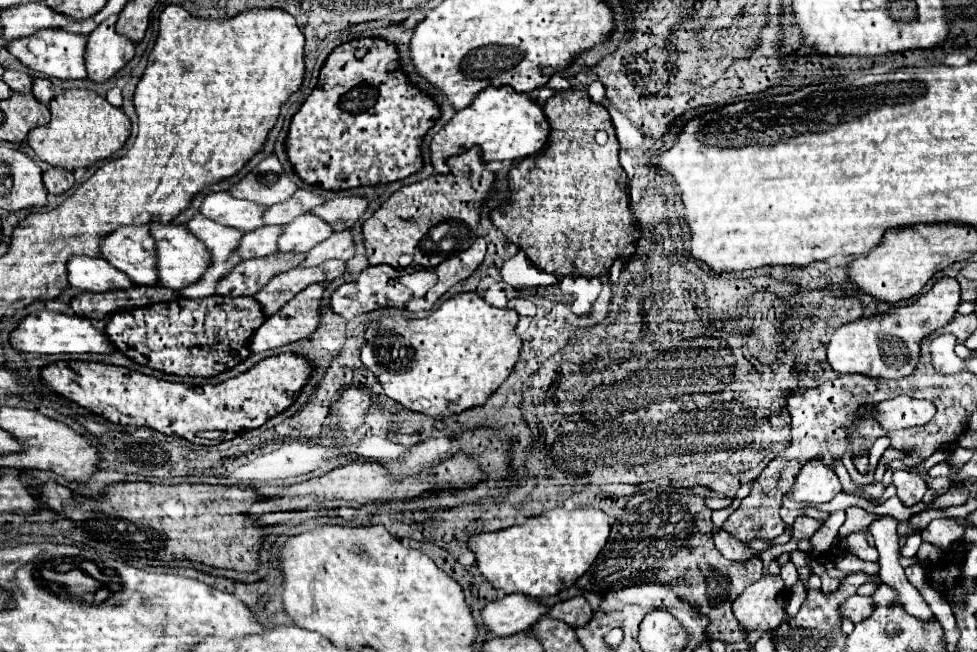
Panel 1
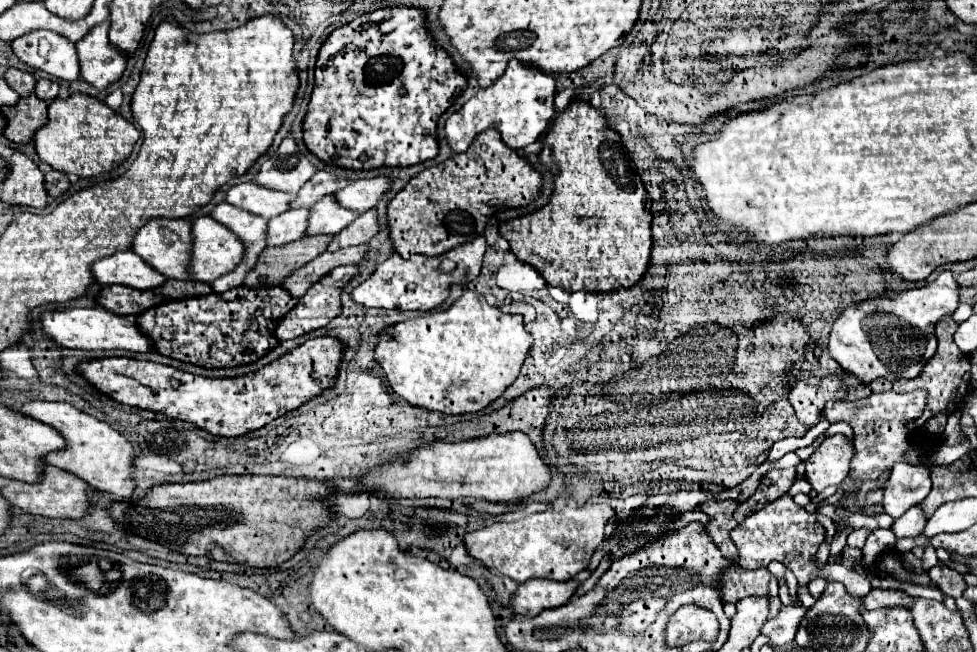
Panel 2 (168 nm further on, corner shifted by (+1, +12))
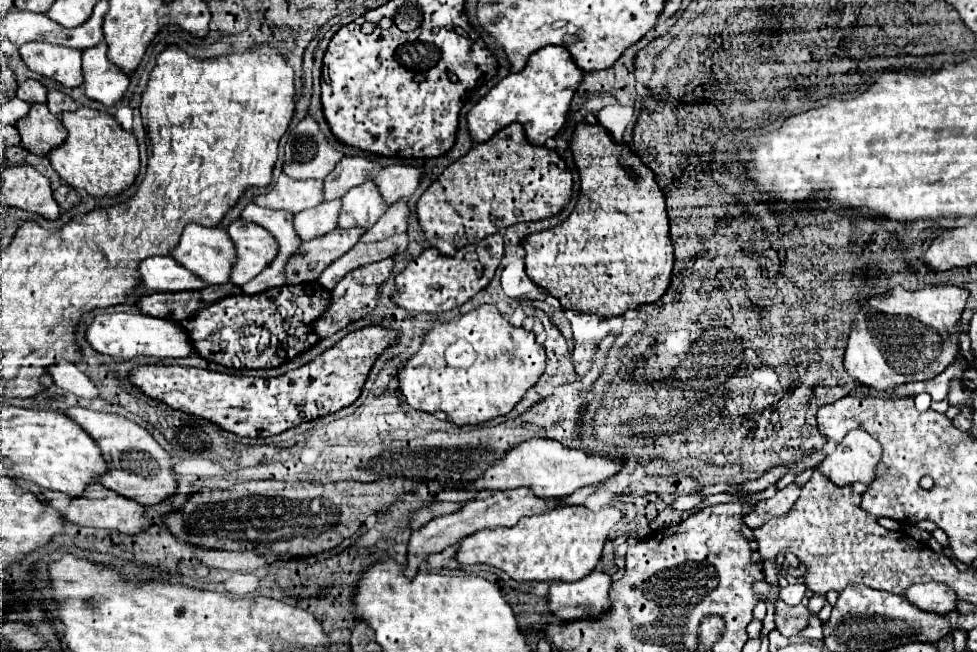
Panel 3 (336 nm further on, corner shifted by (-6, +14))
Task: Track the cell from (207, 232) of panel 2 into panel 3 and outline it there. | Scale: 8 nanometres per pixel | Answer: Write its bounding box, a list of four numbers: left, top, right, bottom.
[225,220,277,286]

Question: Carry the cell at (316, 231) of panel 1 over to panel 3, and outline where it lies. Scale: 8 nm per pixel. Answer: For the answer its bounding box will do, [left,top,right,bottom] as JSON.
[337,182,387,230]

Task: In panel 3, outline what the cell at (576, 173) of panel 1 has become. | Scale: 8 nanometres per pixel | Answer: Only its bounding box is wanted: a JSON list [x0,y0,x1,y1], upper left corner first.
[521,122,673,316]

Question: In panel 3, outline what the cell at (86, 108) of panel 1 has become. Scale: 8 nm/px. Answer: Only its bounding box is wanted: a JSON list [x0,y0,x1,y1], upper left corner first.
[47,106,139,198]

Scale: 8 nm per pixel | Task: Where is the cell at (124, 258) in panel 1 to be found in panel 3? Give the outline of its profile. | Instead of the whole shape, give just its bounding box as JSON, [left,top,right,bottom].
[169,224,235,284]

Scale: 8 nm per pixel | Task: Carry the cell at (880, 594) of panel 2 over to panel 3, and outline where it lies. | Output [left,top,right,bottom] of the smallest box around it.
[903,582,957,614]

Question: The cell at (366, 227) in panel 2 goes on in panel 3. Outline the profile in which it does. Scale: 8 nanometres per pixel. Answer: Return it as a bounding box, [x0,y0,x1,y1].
[359,200,409,242]

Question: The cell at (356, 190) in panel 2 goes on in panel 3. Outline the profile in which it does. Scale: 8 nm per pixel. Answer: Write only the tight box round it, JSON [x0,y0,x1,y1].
[373,164,421,204]

